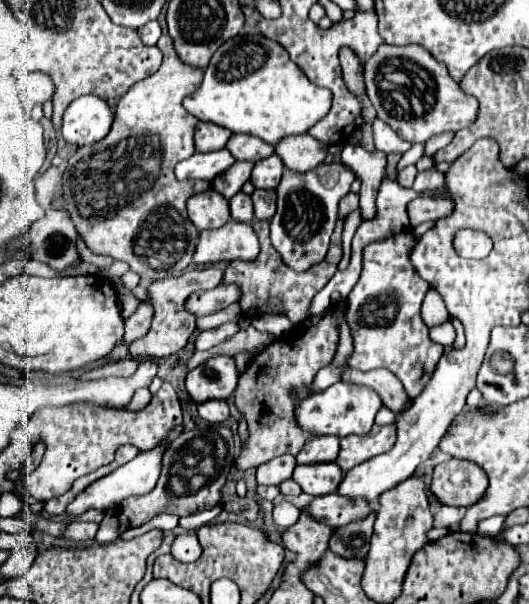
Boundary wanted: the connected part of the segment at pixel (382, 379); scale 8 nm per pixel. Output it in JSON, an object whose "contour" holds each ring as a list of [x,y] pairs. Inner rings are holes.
{"contour":[[[343,367],[341,371],[341,381],[345,383],[357,383],[357,385],[365,385],[371,387],[373,391],[379,393],[381,401],[385,407],[389,407],[391,411],[401,411],[405,401],[409,401],[401,381],[387,369],[373,369],[373,371],[357,371],[351,367]]]}

